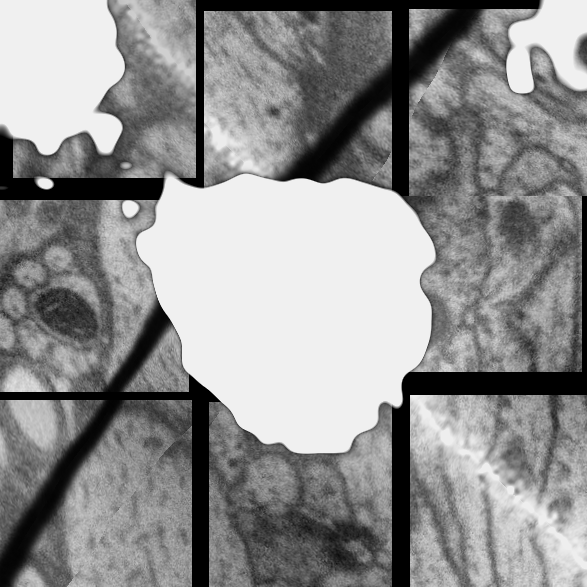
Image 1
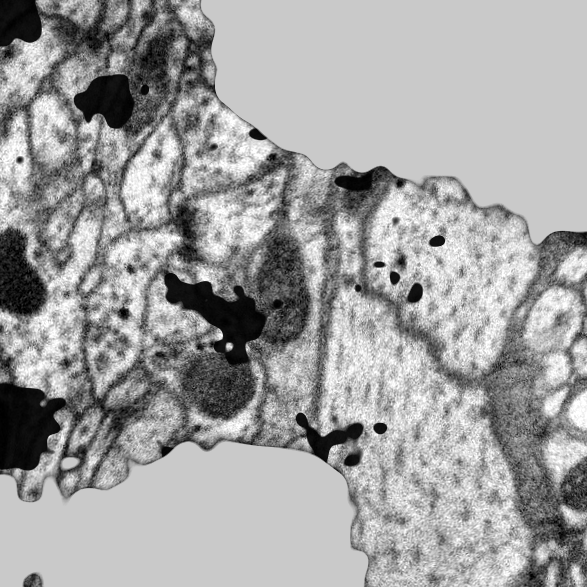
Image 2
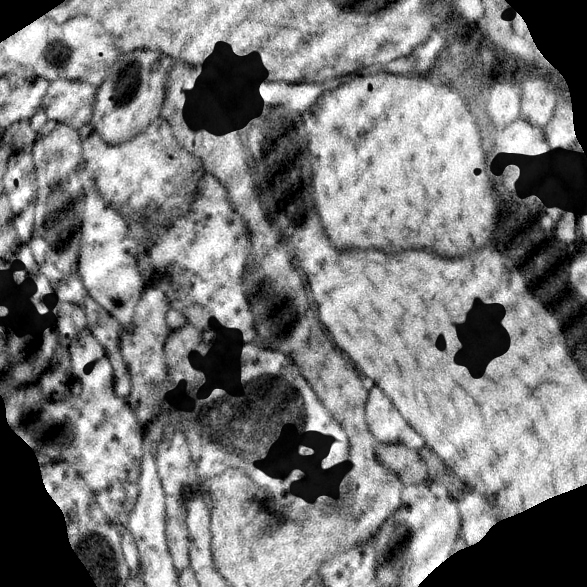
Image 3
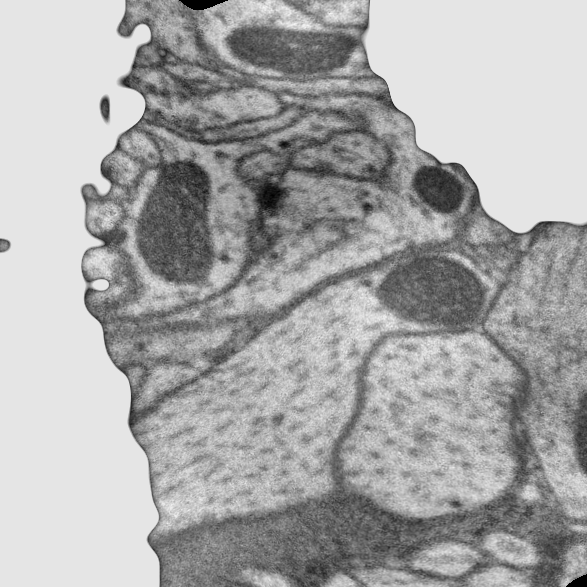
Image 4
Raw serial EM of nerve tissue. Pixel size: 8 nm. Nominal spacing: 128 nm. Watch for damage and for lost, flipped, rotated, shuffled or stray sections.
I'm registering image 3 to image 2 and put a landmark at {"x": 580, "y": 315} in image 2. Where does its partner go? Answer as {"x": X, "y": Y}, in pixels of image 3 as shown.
{"x": 540, "y": 144}

